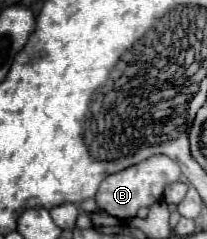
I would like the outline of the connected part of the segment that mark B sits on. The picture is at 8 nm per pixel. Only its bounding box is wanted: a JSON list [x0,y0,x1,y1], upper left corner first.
[96,154,180,220]

